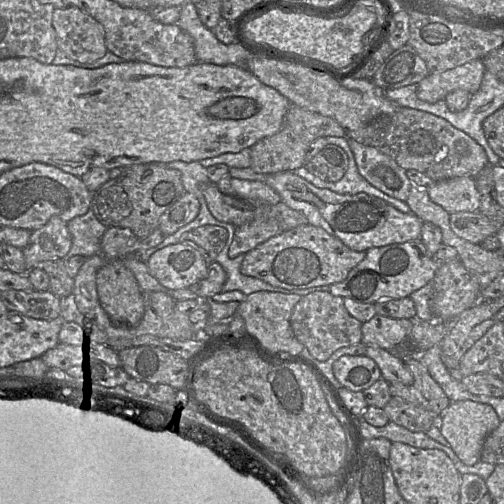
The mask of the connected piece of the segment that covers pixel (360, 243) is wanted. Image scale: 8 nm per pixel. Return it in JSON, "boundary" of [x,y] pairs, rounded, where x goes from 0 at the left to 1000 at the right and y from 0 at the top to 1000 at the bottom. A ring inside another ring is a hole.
{"boundary":[[[581,339],[534,345],[524,361],[558,391],[558,401],[601,423],[613,444],[645,454],[702,498],[804,482],[835,474],[839,438],[817,423],[800,423],[758,395],[726,383],[673,385],[631,373]]]}

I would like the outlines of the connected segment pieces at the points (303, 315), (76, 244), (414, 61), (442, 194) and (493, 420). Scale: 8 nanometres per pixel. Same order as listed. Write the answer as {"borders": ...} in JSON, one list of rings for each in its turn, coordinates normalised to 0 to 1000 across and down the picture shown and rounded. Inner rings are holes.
{"borders":[[[[649,577],[599,587],[579,617],[575,645],[585,669],[633,716],[651,714],[675,690],[718,679],[718,641],[694,625],[679,589]]],[[[183,405],[175,421],[133,440],[143,486],[129,512],[163,508],[169,512],[198,504],[200,474],[212,450],[190,433]]],[[[808,85],[782,99],[736,157],[748,173],[768,179],[829,167],[849,147],[843,121]]],[[[907,351],[863,359],[847,381],[853,395],[891,425],[946,421],[952,415],[952,387],[942,353]]],[[[933,794],[895,798],[873,825],[877,863],[929,925],[954,913],[962,869],[994,837],[980,810]]]]}

